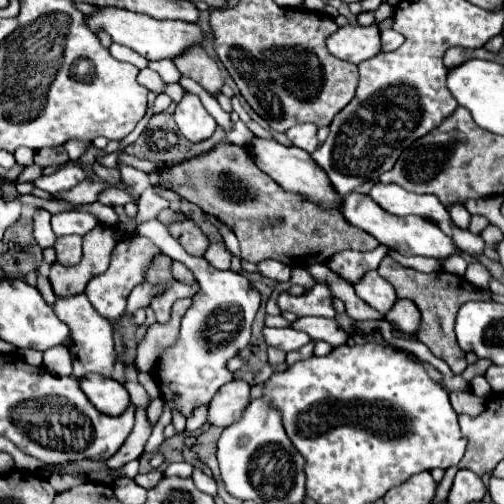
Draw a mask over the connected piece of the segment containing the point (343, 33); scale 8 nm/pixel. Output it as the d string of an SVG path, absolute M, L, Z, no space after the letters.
M351 24L341 26L337 32L333 32L327 38L325 44L335 58L351 64L369 60L381 50L381 38L377 26L369 26L369 28L351 26Z

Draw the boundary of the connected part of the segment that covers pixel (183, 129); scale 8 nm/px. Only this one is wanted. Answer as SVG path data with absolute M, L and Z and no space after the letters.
M185 94L183 100L175 108L175 122L179 132L189 142L203 142L213 136L217 122L213 116L203 108L201 100L195 94Z

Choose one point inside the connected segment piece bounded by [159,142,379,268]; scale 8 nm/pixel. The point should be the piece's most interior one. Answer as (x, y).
(225, 182)

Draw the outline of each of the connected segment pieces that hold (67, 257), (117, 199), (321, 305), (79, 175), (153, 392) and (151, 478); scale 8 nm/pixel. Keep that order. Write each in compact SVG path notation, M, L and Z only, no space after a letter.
M59 236L53 244L57 262L63 266L75 266L81 260L81 236Z
M111 188L111 190L105 190L105 192L99 196L99 202L105 204L105 206L125 206L125 204L129 204L129 202L137 204L137 198L135 198L133 194L129 194L129 192Z
M317 282L315 288L307 290L301 296L293 296L289 292L281 292L277 298L277 306L281 312L293 312L297 316L325 316L335 318L333 294L327 284Z
M65 164L61 168L57 168L53 174L49 176L41 176L37 180L33 180L33 186L49 192L49 194L55 194L57 190L61 188L73 188L75 184L79 184L81 180L85 180L85 170L75 166L75 164Z
M137 372L137 374L139 374L139 382L141 382L141 386L149 392L149 396L151 396L151 398L157 398L157 396L159 396L159 390L157 390L155 380L153 380L149 374L145 374L145 372Z
M153 470L147 474L137 474L137 476L133 478L133 480L135 480L138 485L149 490L153 488L153 486L157 485L162 477L162 472L160 472L159 470Z

